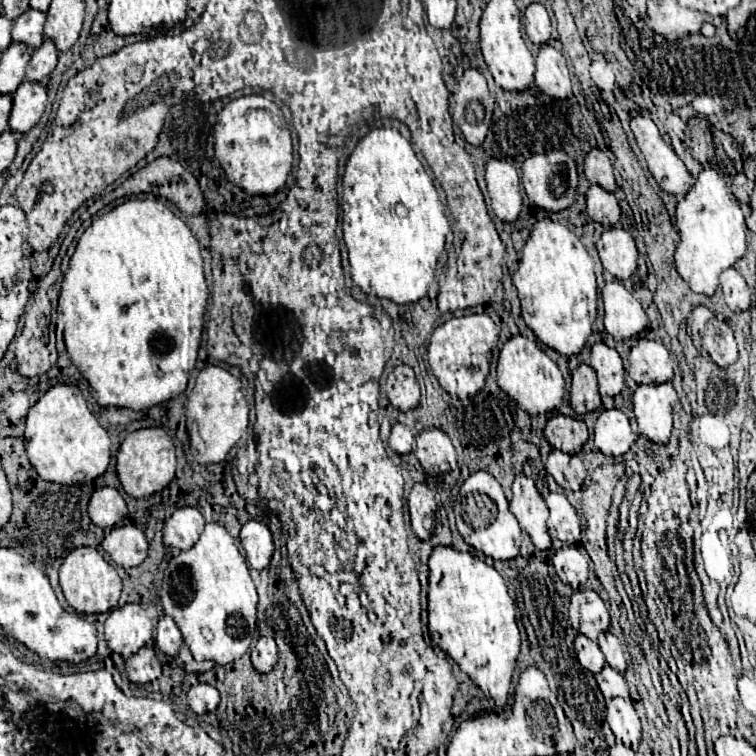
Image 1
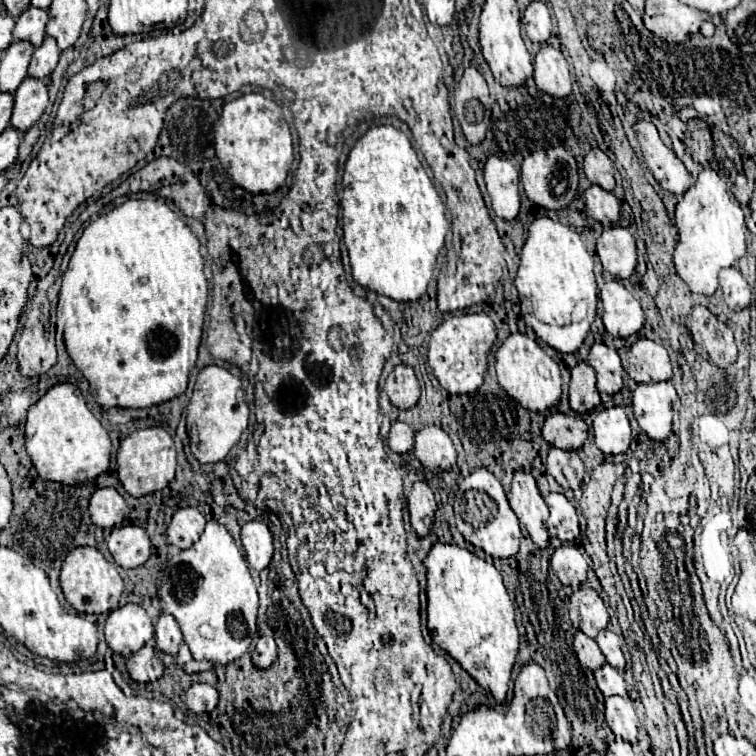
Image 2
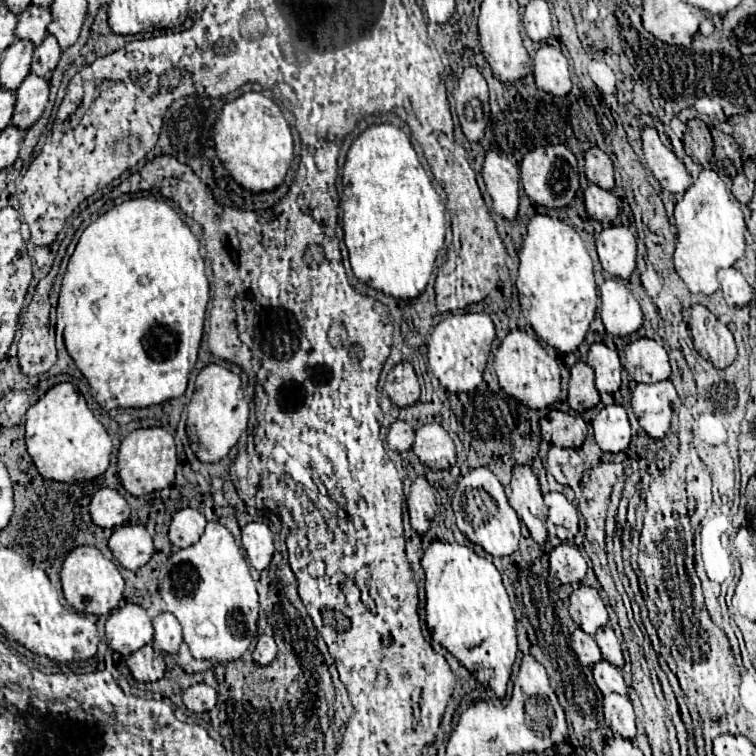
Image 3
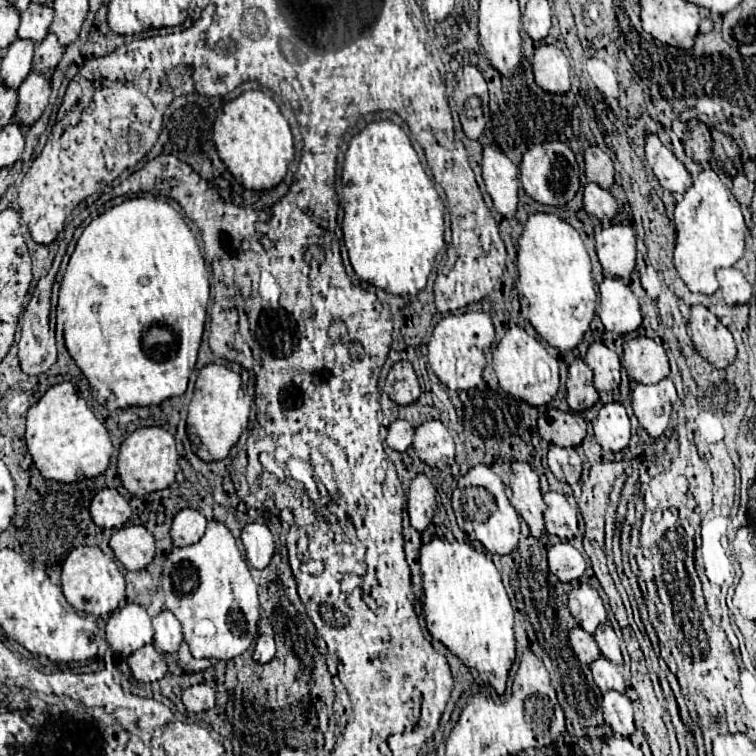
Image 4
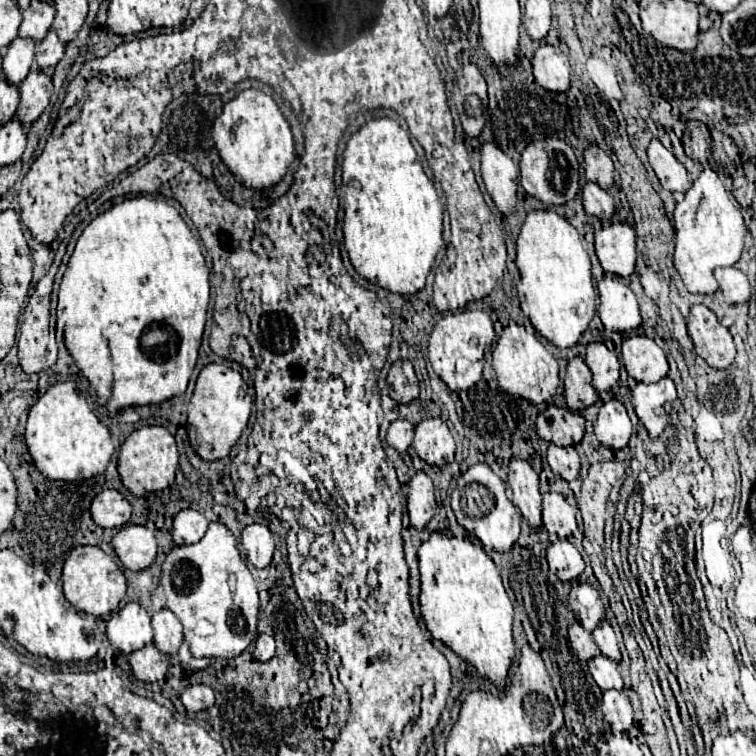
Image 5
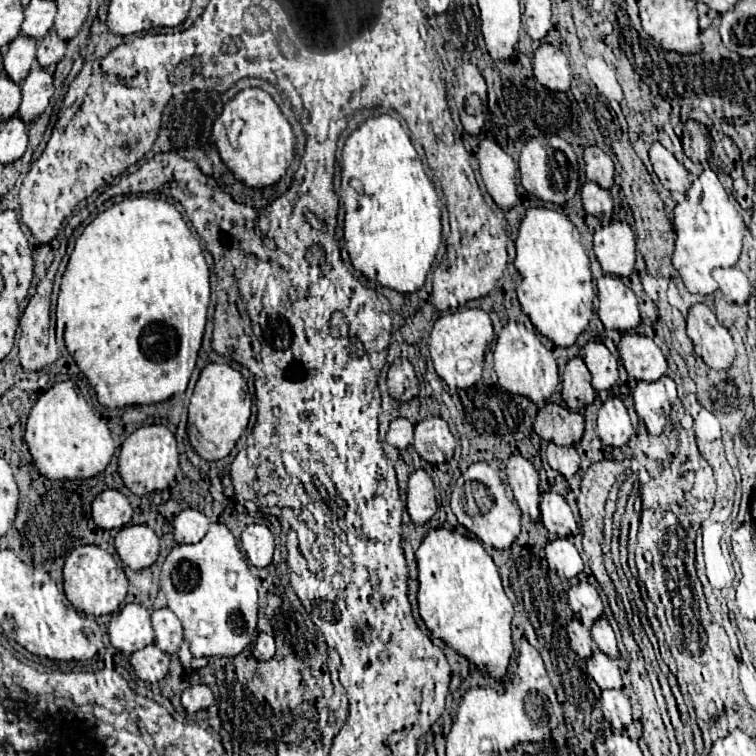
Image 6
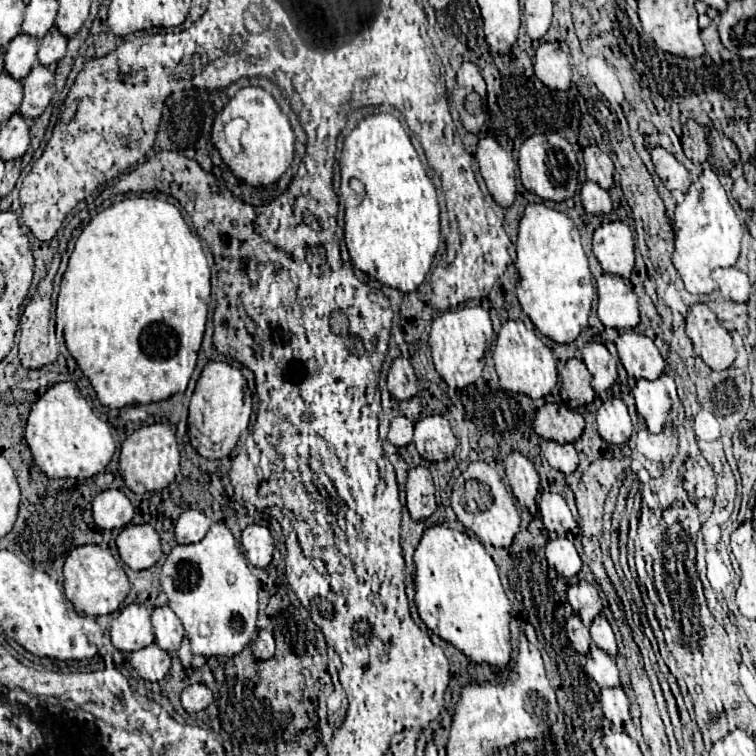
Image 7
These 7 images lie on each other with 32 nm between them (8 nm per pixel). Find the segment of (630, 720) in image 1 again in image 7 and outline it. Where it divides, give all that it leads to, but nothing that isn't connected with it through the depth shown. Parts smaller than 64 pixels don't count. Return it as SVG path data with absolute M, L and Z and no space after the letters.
M602 688L602 694L600 694L600 704L602 704L602 710L604 710L604 716L614 724L614 726L622 726L630 712L628 712L628 696L622 688Z

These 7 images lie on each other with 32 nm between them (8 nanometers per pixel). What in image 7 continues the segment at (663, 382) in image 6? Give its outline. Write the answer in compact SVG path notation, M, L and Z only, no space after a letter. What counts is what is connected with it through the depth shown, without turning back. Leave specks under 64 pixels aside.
M662 374L656 380L638 380L634 390L636 398L636 410L646 420L650 432L660 432L662 424L670 412L672 398L676 396L674 378L668 374Z

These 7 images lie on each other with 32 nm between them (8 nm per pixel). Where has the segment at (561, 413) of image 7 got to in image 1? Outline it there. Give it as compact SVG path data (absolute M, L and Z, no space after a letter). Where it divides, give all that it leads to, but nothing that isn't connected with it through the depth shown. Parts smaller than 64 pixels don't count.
M556 414L544 426L544 436L552 448L562 452L578 452L588 440L588 428L582 418L570 418Z

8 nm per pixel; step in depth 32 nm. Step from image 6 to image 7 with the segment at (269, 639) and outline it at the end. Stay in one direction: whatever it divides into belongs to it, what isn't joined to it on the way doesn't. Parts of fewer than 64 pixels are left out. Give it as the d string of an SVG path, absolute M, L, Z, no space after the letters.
M260 630L256 642L252 644L252 652L258 660L270 660L274 656L274 636L272 636L272 632Z

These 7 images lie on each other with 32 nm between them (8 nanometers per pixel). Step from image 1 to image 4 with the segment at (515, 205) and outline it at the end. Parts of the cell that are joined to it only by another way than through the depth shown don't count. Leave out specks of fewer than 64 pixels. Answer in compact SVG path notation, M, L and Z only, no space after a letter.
M490 144L484 146L482 178L494 200L494 208L504 218L510 218L518 204L518 166L512 164L512 160L498 146Z

